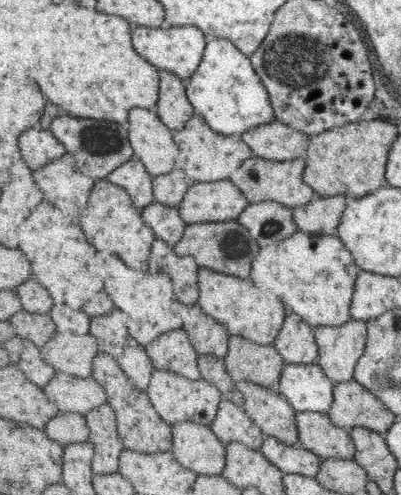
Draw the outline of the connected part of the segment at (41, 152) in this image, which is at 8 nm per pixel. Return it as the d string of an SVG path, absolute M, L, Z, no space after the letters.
M38 126L26 129L18 137L18 147L22 161L36 171L54 162L66 154L66 148L52 135L52 132L40 129Z

